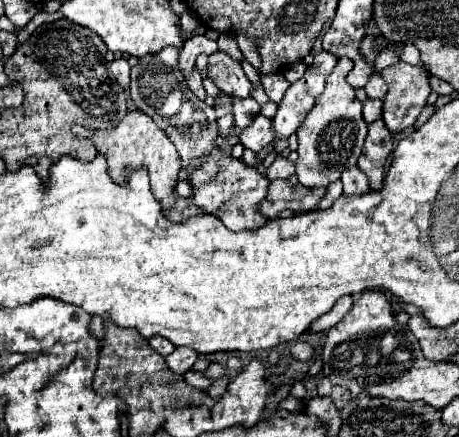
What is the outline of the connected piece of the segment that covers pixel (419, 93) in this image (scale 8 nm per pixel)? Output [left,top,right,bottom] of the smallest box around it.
[382,63,430,133]

